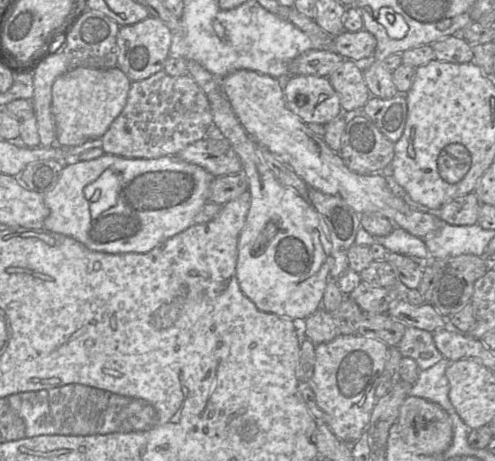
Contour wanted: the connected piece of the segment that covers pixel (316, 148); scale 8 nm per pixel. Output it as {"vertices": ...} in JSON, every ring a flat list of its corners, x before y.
{"vertices":[[236,70,221,81,221,91,246,133,270,151,278,160,290,167,309,187,324,194,339,196,358,214,378,213,418,238,435,233,442,221,437,212,417,208,409,200,404,200,391,190,394,183,390,174,376,173,362,175,351,171,338,153,332,151,323,140,309,129,300,117,286,105,284,80,250,70]]}

